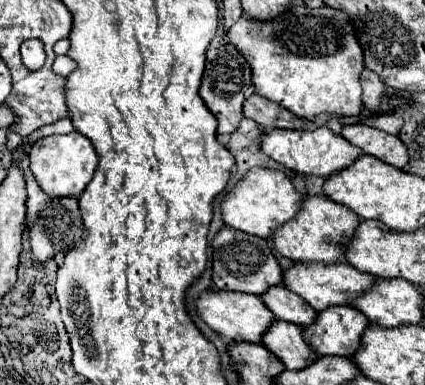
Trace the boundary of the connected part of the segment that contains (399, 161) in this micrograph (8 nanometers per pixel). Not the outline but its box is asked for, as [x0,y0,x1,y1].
[341,123,409,169]

